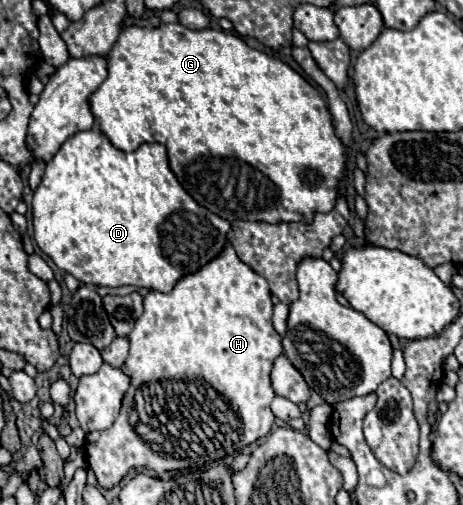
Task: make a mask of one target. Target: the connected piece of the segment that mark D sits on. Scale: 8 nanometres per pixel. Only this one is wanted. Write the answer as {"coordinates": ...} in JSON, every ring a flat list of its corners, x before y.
{"coordinates":[[98,130,70,136,46,164,40,188,32,202,34,240,52,262,86,286,138,286,170,292,174,284,218,256,226,244,230,222,202,208,176,180,168,166,166,148,150,142,134,152,114,148]]}

